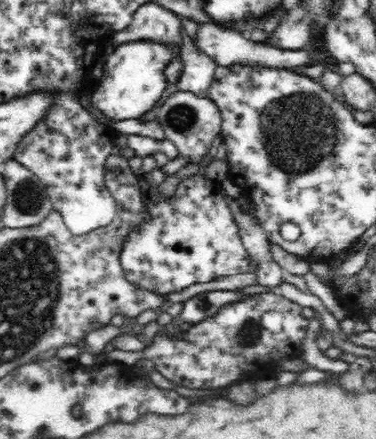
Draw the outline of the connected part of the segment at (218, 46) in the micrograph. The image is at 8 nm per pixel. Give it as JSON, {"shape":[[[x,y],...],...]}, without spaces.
{"shape":[[[212,24],[199,25],[197,41],[203,47],[203,51],[206,54],[211,54],[212,58],[219,65],[228,65],[229,63],[261,63],[294,69],[295,66],[301,66],[298,69],[302,70],[303,66],[312,64],[311,60],[313,60],[311,52],[305,50],[305,48],[298,48],[297,50],[269,48],[268,46],[263,46],[262,43],[251,41],[246,35],[223,30]]]}

